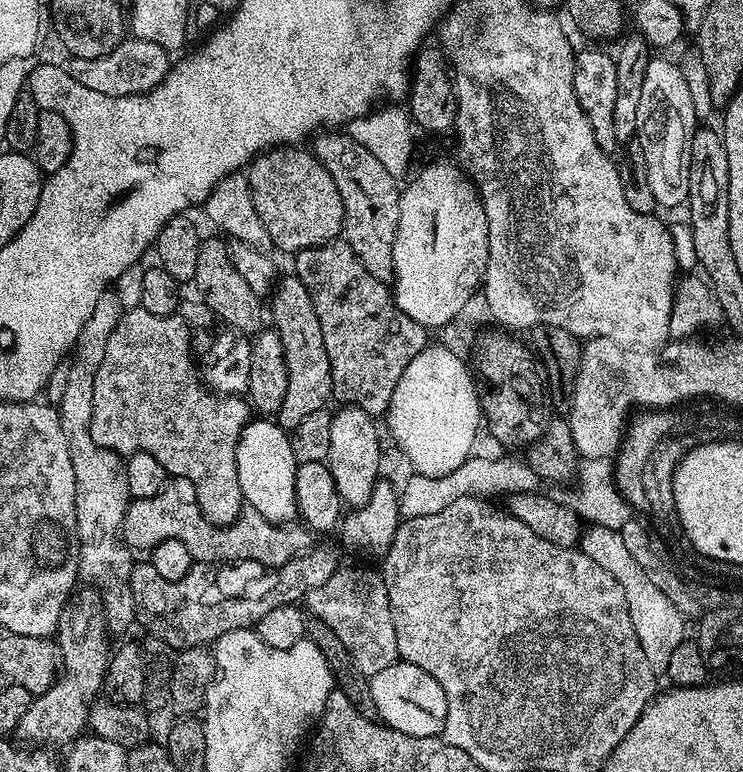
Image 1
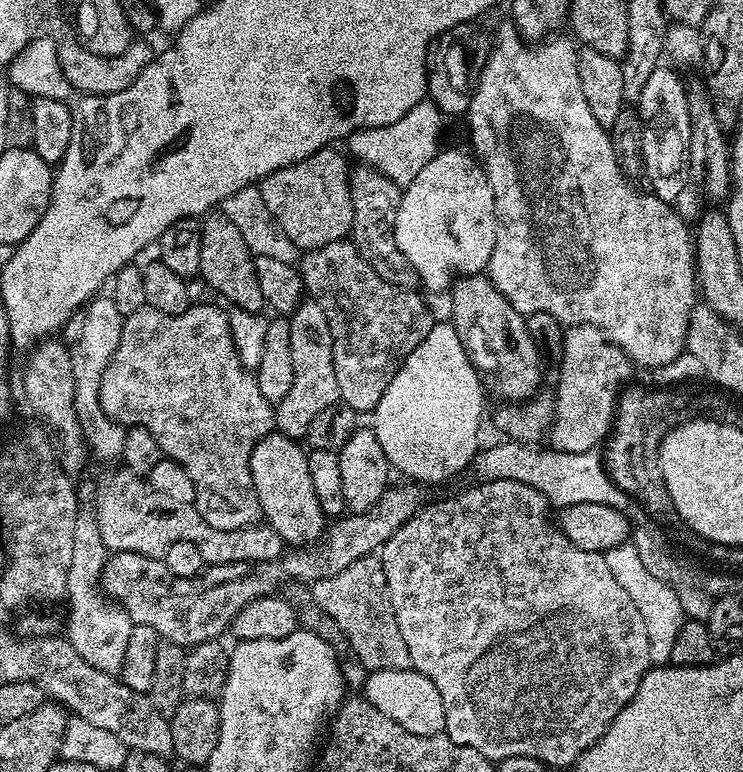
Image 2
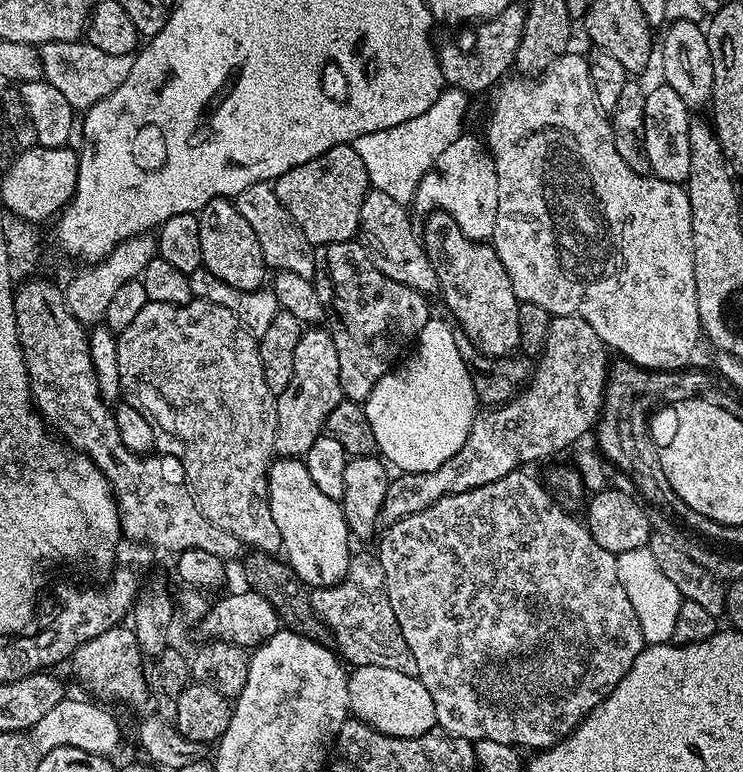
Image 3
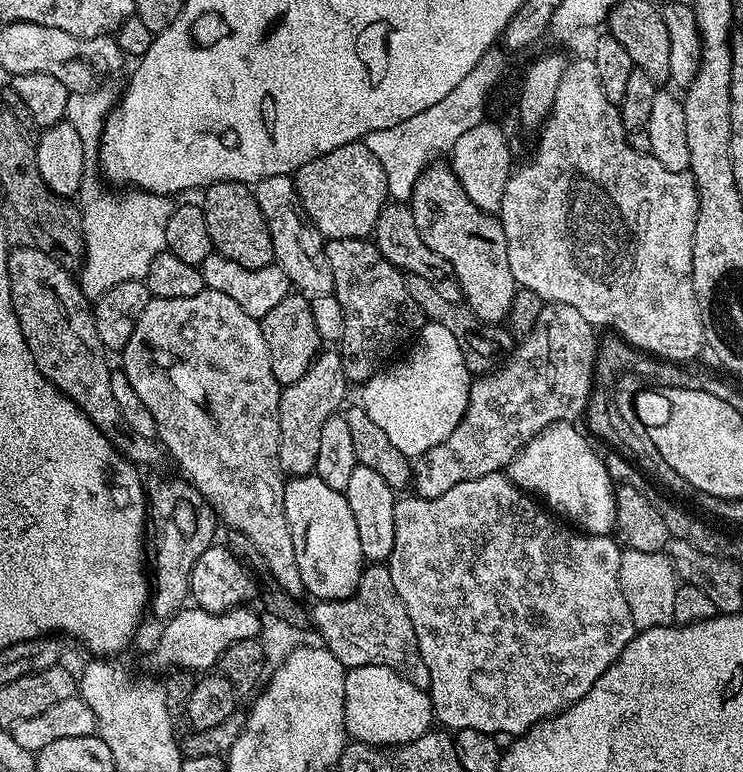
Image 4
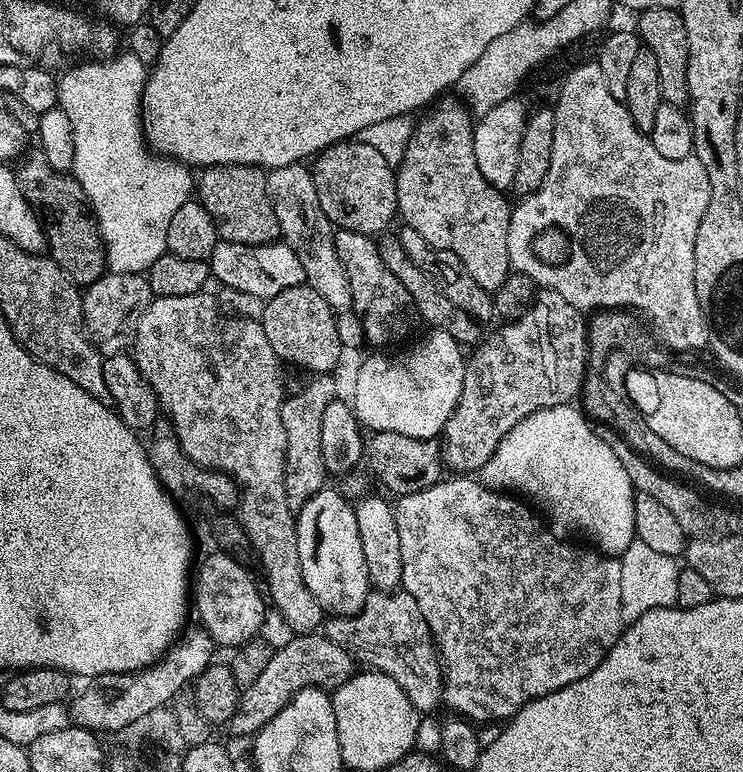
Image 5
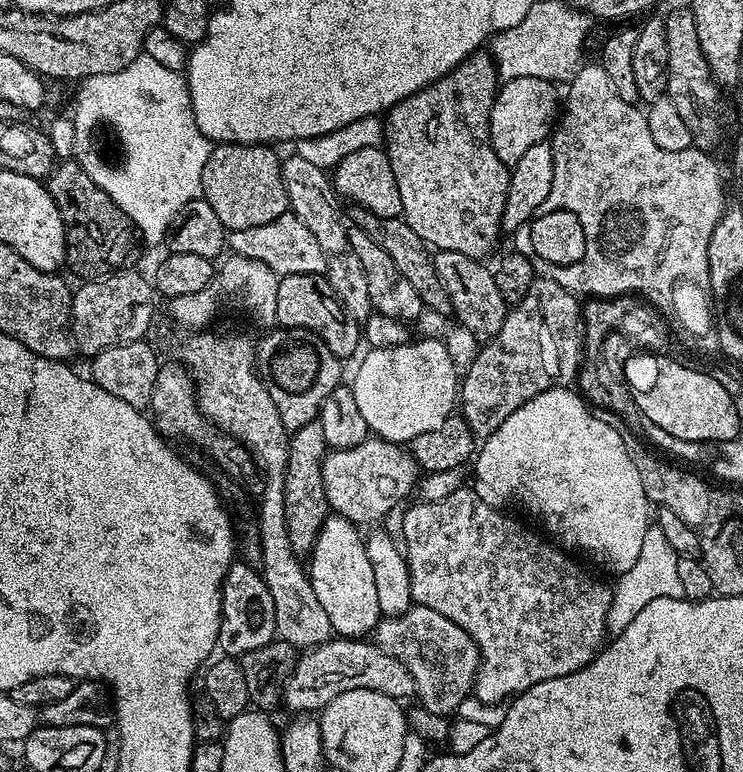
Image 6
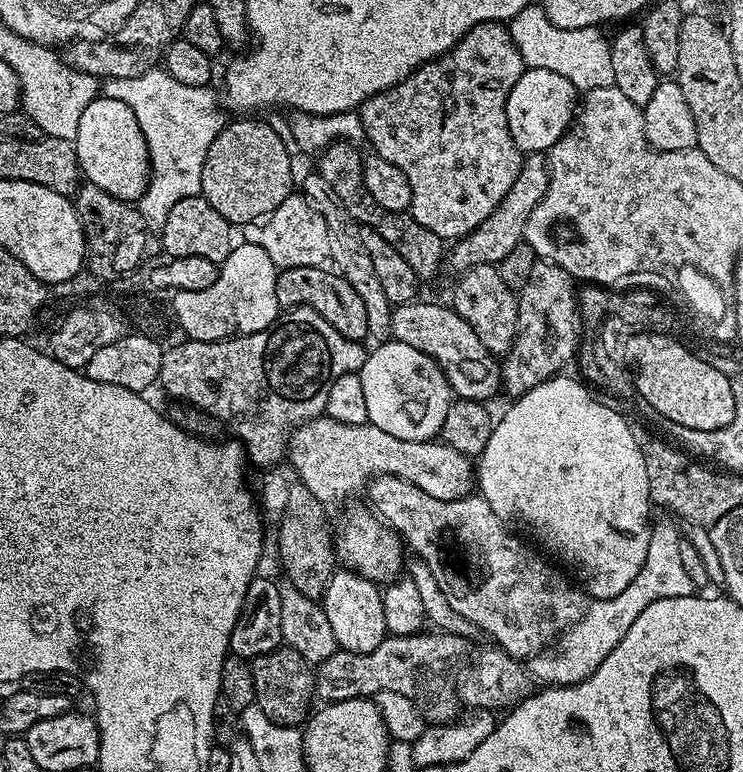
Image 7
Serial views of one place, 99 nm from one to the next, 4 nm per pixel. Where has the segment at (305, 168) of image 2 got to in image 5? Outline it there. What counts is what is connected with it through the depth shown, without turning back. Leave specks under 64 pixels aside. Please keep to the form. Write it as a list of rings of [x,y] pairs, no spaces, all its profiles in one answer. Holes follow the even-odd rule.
[[[359,138],[340,140],[334,146],[319,152],[311,161],[310,167],[314,178],[314,190],[318,190],[318,202],[326,214],[326,218],[337,229],[345,228],[361,232],[363,236],[375,237],[376,232],[383,233],[385,231],[383,228],[392,219],[394,221],[397,219],[396,174],[393,165],[388,164],[386,158],[382,158],[382,154],[378,154],[378,150],[374,150],[374,146],[366,146],[366,142],[362,142]]]

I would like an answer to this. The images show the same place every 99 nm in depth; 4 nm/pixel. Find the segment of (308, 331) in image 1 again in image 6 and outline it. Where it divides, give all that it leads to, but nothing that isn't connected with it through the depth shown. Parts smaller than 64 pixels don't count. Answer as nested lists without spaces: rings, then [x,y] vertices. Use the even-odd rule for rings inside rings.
[[[319,419],[306,422],[306,426],[291,433],[288,442],[288,465],[284,471],[284,505],[286,506],[286,530],[290,534],[290,546],[298,554],[311,553],[324,525],[324,519],[330,515],[320,469],[325,455],[326,434],[322,434]]]

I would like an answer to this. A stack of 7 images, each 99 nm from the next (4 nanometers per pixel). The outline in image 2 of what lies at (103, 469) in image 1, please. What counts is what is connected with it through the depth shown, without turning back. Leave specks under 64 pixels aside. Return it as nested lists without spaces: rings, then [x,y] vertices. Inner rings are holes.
[[[98,294],[88,301],[83,309],[82,330],[78,340],[71,344],[72,369],[74,370],[74,410],[84,431],[88,451],[100,460],[120,460],[125,429],[115,420],[108,419],[100,408],[100,387],[102,374],[106,366],[110,366],[110,358],[114,358],[114,350],[118,350],[118,338],[122,338],[124,316],[114,306],[111,295]],[[81,511],[74,522],[74,558],[70,558],[70,574],[68,575],[68,632],[66,639],[72,643],[74,650],[94,670],[102,670],[113,674],[119,673],[122,658],[126,658],[126,646],[130,642],[132,620],[126,610],[114,600],[109,600],[100,587],[100,575],[104,563],[109,558],[108,547],[102,542],[102,534],[98,534],[98,522],[91,511]]]

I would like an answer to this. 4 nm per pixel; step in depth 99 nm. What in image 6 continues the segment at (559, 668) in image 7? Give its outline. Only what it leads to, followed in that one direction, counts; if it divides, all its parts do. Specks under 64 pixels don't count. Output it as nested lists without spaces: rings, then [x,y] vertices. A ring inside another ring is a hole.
[[[650,526],[646,530],[646,538],[642,538],[642,554],[638,554],[638,562],[630,566],[630,570],[619,573],[617,584],[614,584],[612,605],[608,615],[608,632],[615,634],[626,630],[630,622],[634,622],[642,606],[654,602],[654,598],[681,598],[682,581],[678,579],[678,556],[674,546],[666,542],[666,534],[658,526]]]

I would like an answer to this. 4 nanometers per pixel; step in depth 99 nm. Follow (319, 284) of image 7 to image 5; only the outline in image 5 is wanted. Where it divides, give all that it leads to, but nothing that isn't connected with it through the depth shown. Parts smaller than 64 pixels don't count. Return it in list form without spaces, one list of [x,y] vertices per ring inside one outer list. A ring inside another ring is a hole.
[[[307,283],[290,286],[282,294],[274,294],[263,305],[264,313],[258,316],[270,346],[274,346],[276,359],[281,362],[293,360],[300,368],[309,368],[312,374],[328,374],[340,360],[342,349],[334,323],[334,309]]]

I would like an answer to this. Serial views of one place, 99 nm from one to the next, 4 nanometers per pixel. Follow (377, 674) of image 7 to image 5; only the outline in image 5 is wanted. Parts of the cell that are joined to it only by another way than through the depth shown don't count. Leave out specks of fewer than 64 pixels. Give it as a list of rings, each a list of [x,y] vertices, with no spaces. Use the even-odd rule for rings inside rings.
[[[296,634],[284,644],[284,648],[277,647],[272,653],[270,662],[266,664],[266,670],[258,674],[258,678],[249,688],[243,689],[238,710],[227,722],[227,731],[230,730],[236,736],[255,737],[270,718],[274,718],[290,702],[295,692],[303,688],[322,688],[335,690],[346,683],[354,674],[354,657],[342,646],[330,642],[323,634]]]

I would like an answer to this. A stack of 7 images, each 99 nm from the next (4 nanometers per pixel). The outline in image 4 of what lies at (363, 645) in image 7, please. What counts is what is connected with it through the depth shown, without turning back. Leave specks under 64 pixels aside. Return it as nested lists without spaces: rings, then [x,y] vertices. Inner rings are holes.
[[[314,474],[289,479],[284,485],[284,509],[286,522],[290,526],[290,534],[294,538],[294,555],[298,557],[298,570],[302,573],[304,591],[317,601],[344,600],[352,596],[364,572],[366,561],[362,554],[362,542],[358,542],[358,526],[354,526],[354,514],[350,514],[350,506],[343,492],[330,490],[322,478]]]

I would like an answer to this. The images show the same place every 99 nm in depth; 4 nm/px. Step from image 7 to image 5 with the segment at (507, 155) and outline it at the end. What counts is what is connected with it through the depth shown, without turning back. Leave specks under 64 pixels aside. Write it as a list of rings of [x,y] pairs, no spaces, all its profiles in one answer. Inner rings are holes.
[[[437,99],[419,117],[421,120],[415,121],[412,137],[406,146],[406,154],[395,169],[398,216],[401,221],[404,219],[403,223],[407,227],[418,230],[418,234],[430,247],[450,250],[450,254],[458,254],[458,258],[462,258],[462,266],[470,270],[474,282],[478,282],[482,290],[495,294],[502,286],[502,282],[506,282],[510,271],[508,231],[512,208],[504,197],[507,195],[501,189],[490,186],[490,182],[482,178],[482,170],[478,170],[478,162],[474,162],[472,113],[459,99],[456,99],[457,101],[448,99]]]

